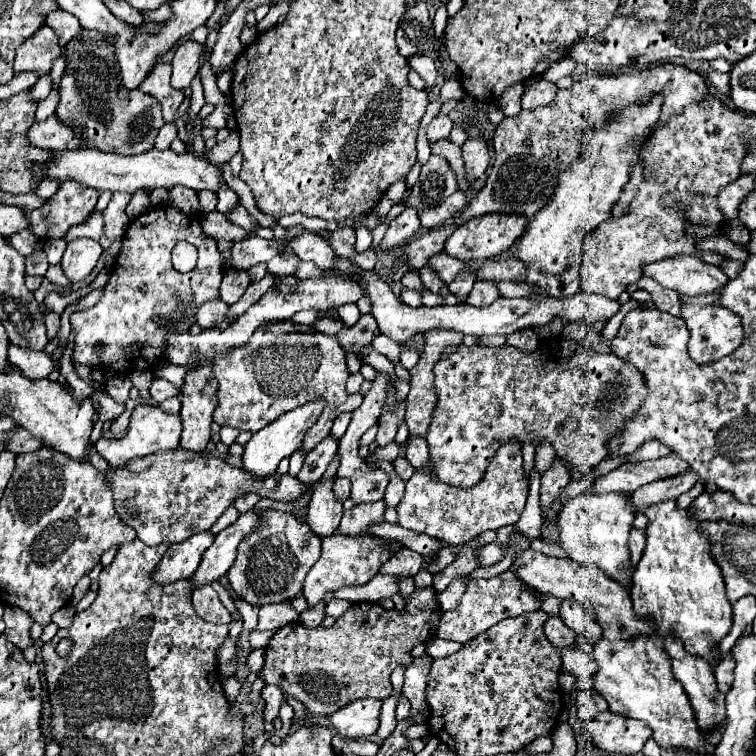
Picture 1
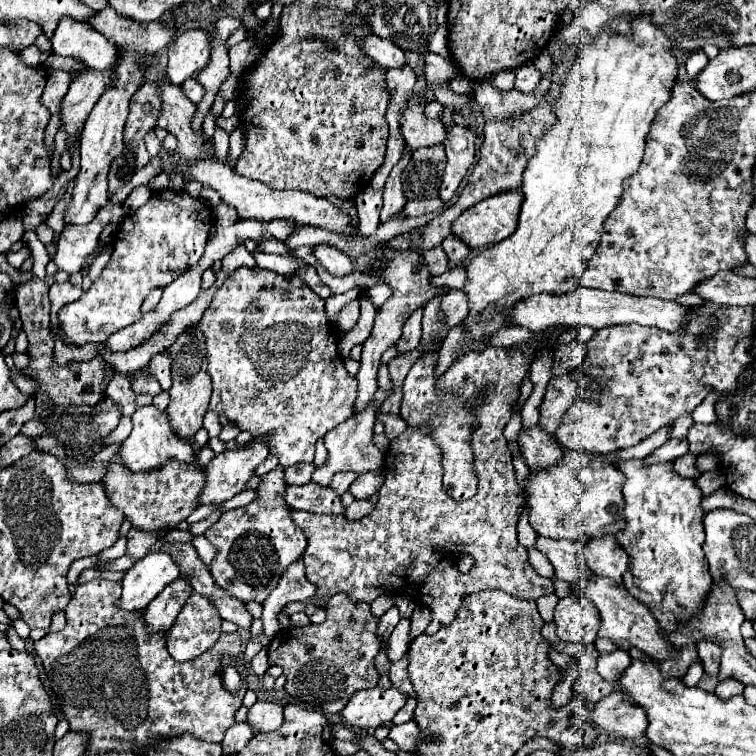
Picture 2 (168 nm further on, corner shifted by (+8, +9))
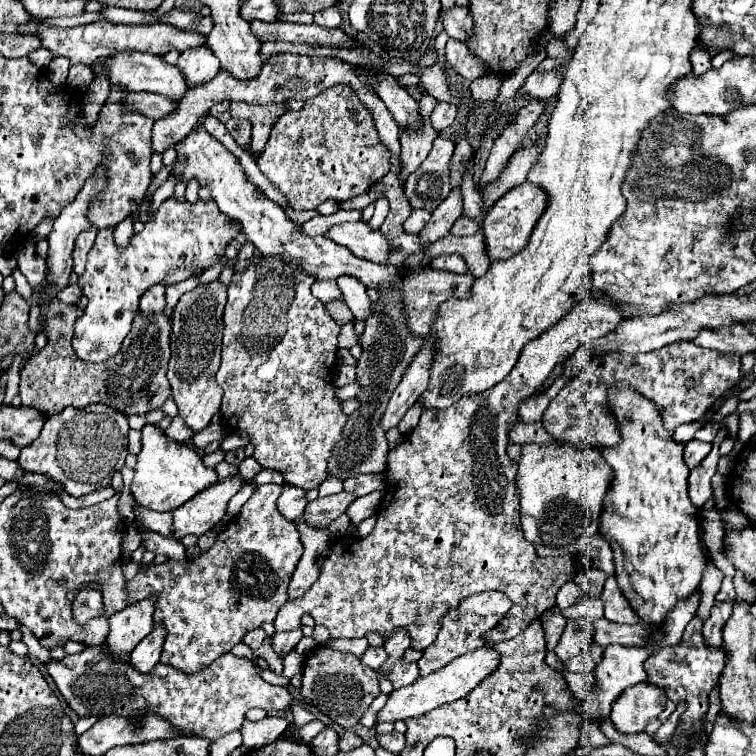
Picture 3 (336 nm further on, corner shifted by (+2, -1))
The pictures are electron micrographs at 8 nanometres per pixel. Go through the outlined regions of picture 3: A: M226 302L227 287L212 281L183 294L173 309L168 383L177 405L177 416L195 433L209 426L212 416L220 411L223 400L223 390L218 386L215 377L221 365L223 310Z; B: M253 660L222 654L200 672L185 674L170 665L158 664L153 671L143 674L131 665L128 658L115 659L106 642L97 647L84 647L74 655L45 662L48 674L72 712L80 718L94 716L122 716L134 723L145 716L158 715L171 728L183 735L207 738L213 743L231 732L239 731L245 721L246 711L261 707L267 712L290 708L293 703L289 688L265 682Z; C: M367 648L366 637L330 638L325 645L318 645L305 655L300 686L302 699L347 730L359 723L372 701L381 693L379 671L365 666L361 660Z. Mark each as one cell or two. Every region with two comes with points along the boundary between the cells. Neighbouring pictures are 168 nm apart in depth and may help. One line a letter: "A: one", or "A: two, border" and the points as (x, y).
A: one
B: one
C: two, border (325, 645), (329, 645), (339, 651), (351, 652), (360, 657)

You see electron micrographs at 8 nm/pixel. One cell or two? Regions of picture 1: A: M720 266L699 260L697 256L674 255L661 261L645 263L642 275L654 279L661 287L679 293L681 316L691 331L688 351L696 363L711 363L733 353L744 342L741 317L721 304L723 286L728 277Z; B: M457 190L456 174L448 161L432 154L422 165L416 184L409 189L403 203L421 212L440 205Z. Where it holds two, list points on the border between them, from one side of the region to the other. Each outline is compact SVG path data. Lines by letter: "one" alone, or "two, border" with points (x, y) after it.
A: two, border (722, 288), (717, 287), (714, 290), (694, 295), (679, 294)
B: one

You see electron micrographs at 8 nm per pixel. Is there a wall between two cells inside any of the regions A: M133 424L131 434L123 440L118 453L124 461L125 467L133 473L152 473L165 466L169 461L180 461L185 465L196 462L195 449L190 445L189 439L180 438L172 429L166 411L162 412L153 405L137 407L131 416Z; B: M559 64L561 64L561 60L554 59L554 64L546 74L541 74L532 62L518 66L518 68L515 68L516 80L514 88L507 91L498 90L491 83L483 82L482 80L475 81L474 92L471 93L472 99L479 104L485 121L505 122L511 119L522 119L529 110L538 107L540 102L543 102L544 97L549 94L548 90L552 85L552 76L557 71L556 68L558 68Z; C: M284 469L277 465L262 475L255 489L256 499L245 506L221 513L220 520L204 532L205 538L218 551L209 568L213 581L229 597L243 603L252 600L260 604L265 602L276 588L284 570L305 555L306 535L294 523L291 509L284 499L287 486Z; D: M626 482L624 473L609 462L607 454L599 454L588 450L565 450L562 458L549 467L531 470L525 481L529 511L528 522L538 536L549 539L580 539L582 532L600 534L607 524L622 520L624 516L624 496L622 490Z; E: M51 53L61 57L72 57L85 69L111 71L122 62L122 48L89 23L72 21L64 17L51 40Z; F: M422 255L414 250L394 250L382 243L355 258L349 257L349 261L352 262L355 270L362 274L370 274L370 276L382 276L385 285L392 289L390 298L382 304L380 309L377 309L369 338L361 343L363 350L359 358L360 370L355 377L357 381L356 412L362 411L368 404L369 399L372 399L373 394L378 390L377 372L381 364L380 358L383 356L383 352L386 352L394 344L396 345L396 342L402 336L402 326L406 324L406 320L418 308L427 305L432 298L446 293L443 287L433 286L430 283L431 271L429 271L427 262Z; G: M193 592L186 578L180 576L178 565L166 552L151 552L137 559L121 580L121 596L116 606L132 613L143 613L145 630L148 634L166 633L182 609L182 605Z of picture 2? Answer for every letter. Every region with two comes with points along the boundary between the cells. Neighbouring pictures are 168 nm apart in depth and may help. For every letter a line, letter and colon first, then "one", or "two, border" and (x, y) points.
A: one
B: two, border (542, 74), (539, 77), (539, 82), (533, 89), (525, 92), (514, 88)
C: one
D: one
E: one
F: one
G: two, border (179, 576), (171, 581), (142, 610), (143, 612)

